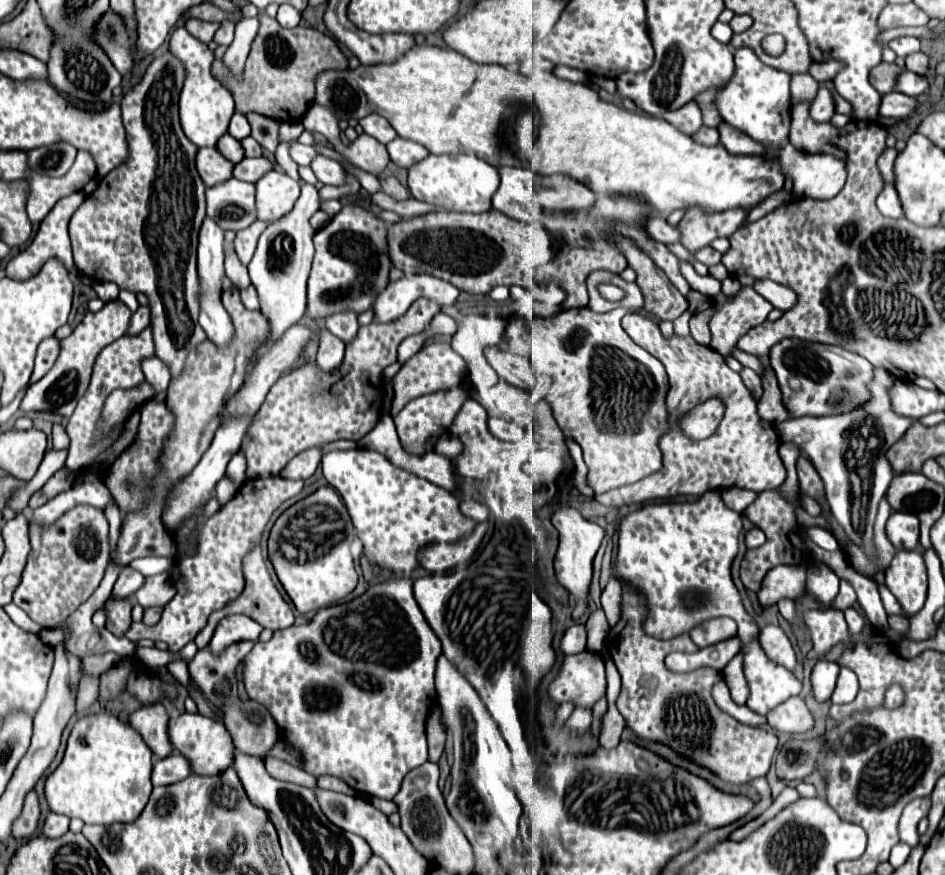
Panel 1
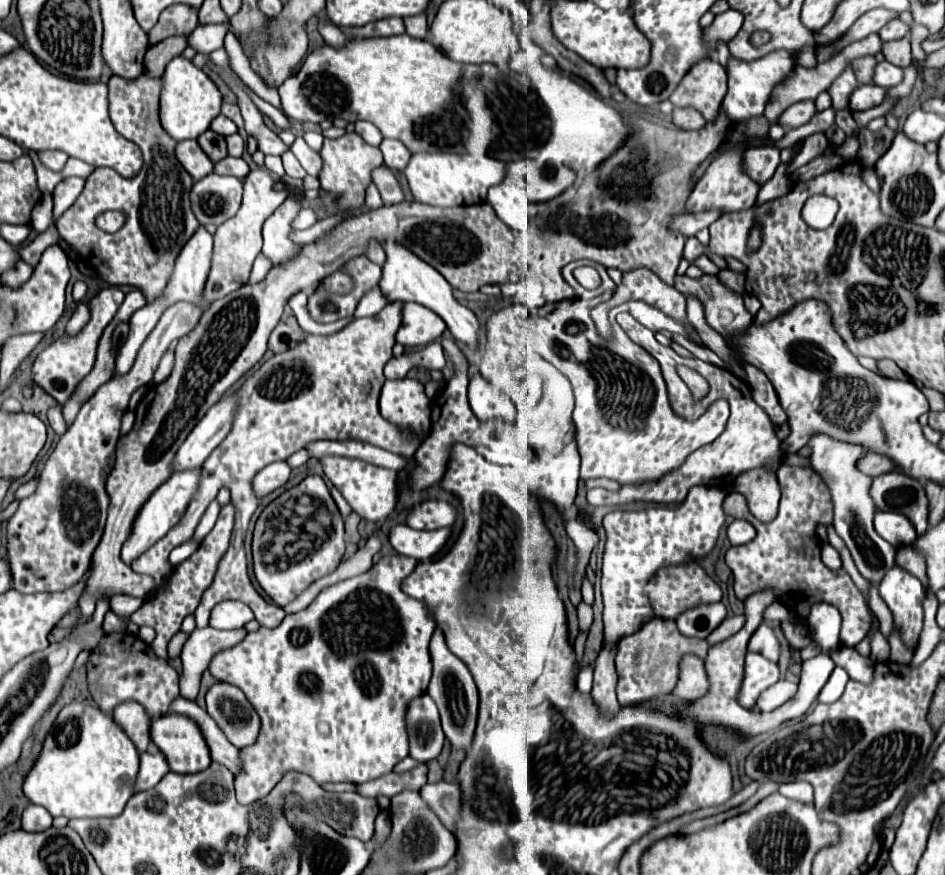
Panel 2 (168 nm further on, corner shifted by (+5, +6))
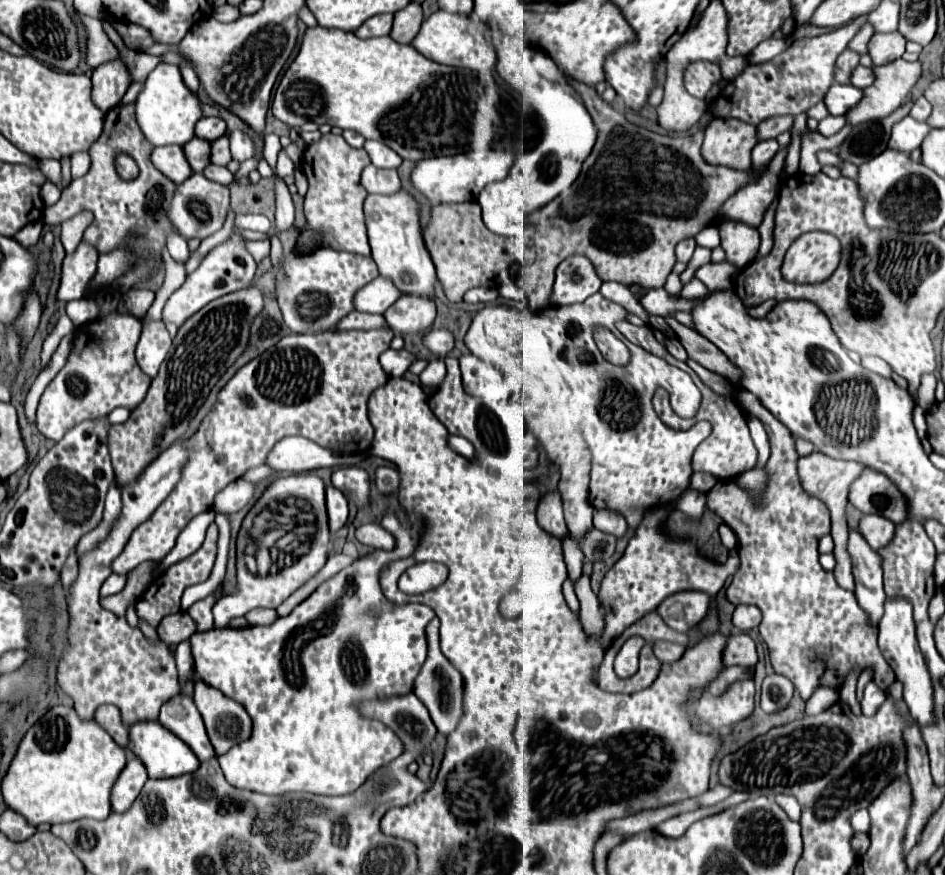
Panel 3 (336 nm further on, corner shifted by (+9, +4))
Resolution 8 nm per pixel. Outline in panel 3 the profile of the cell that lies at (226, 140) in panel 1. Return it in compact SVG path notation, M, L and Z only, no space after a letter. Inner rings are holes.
M194 137L190 143L184 145L184 153L194 173L202 173L210 165L210 143L206 139Z

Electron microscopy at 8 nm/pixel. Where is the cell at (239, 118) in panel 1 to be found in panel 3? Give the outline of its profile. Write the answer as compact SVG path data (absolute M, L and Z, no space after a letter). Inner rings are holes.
M202 117L196 127L196 137L206 141L216 141L226 135L226 123L220 117Z

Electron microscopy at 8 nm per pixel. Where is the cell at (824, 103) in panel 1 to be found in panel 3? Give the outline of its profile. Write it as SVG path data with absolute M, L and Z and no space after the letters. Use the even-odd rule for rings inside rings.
M790 115L770 117L770 119L762 121L762 123L758 123L758 139L760 141L764 141L764 139L776 139L780 133L790 131L792 123L794 123L794 117L790 117Z

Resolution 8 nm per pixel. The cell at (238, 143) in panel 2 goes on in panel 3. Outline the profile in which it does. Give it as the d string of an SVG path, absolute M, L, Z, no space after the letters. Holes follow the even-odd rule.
M220 137L218 141L212 141L212 163L216 165L228 165L232 161L230 157L230 141L228 137Z

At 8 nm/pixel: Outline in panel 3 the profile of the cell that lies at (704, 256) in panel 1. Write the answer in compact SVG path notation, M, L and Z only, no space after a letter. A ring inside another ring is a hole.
M684 239L684 241L680 241L680 243L676 245L676 257L678 257L678 261L688 263L690 257L692 257L692 253L694 253L694 247L696 247L696 241L694 241L694 239Z

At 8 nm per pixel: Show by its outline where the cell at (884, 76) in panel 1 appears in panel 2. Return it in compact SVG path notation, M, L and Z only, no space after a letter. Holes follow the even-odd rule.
M860 57L860 59L852 61L854 75L858 77L860 83L872 83L874 67L876 67L876 59L874 57Z

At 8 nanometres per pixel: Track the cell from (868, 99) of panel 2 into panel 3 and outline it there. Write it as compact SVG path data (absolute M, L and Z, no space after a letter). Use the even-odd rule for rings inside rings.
M834 83L830 87L830 91L826 93L826 107L832 115L844 115L848 113L852 107L856 107L864 97L864 91L854 87L854 85L840 85L840 83Z

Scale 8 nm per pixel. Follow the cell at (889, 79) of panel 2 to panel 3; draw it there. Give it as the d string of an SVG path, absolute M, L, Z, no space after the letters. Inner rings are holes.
M856 67L854 69L854 75L852 75L852 85L858 87L858 89L866 89L874 83L874 71L868 69L868 67Z

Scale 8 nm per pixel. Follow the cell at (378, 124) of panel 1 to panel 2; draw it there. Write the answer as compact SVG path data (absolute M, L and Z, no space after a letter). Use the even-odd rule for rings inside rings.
M356 121L354 125L356 125L356 133L358 133L368 145L380 145L382 135L380 135L378 129L374 129L372 123L368 123L368 121Z

